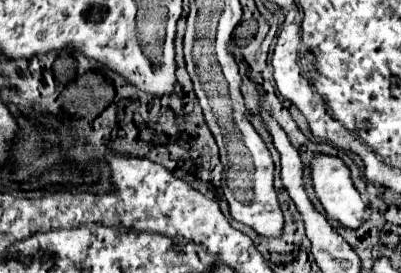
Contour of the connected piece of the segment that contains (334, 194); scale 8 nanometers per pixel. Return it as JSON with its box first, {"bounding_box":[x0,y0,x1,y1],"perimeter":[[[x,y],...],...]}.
{"bounding_box":[312,155,366,231],"perimeter":[[[316,155],[314,161],[312,161],[312,183],[314,183],[316,195],[318,195],[318,199],[320,199],[320,203],[322,203],[328,217],[336,219],[338,223],[342,223],[342,227],[346,227],[350,231],[356,231],[364,223],[366,203],[362,201],[360,193],[352,185],[350,169],[338,157]]]}

